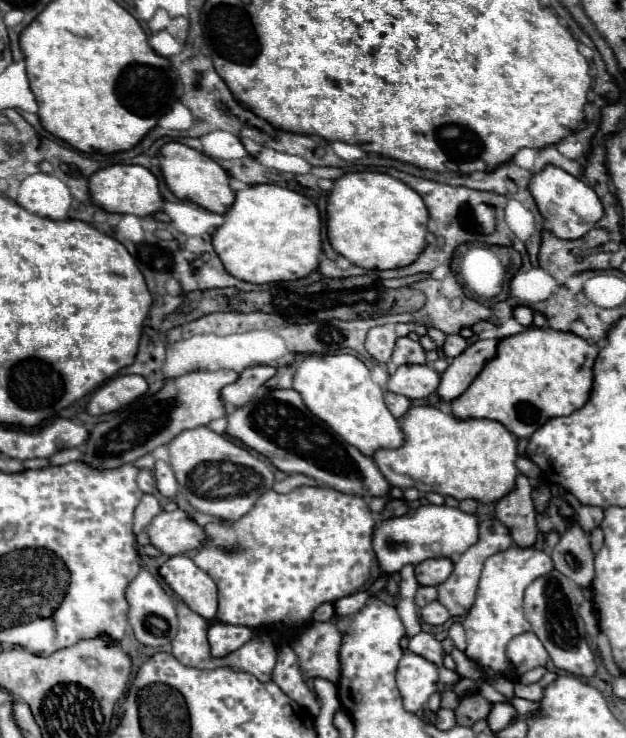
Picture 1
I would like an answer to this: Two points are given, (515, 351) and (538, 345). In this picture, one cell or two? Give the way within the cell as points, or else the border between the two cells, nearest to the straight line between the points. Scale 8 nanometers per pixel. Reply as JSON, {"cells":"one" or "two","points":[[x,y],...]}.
{"cells":"one","points":[[518,344]]}

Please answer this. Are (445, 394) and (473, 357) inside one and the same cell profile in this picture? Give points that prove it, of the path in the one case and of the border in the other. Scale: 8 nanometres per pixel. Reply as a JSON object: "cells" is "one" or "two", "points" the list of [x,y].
{"cells":"one","points":[[462,376]]}

